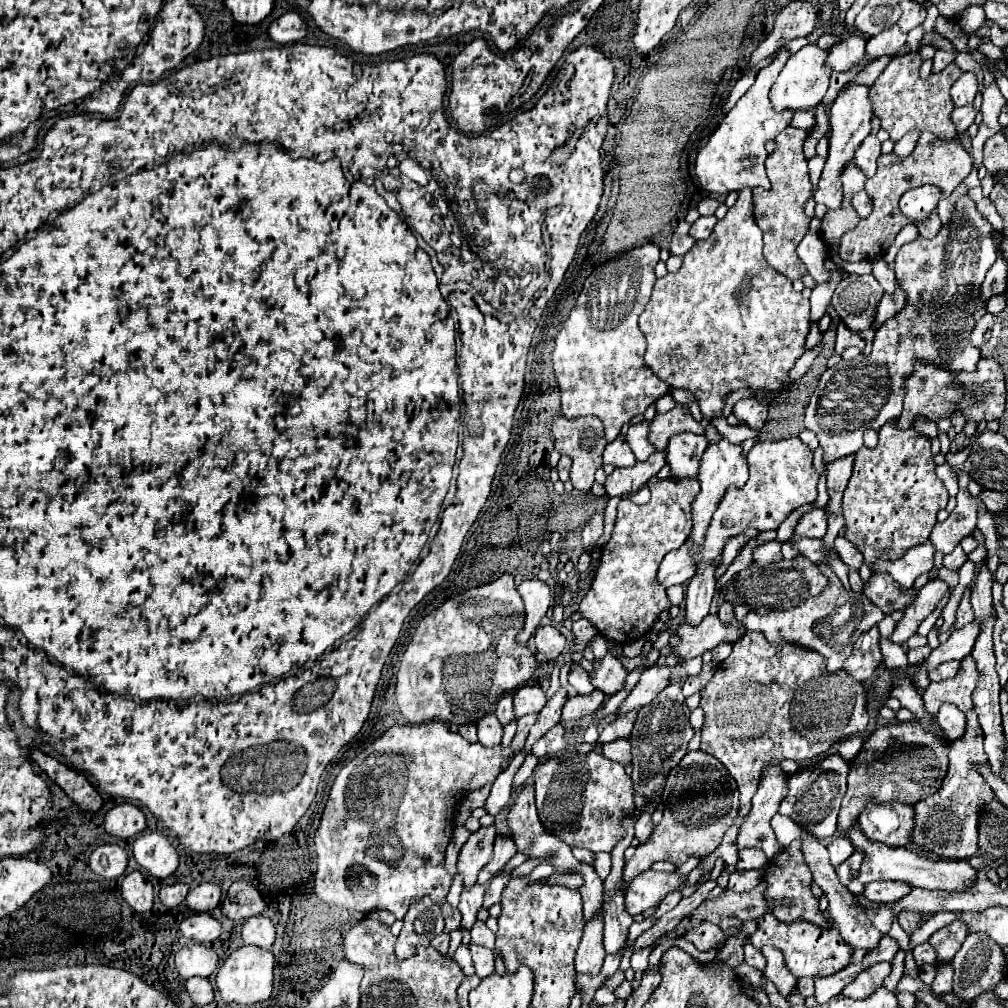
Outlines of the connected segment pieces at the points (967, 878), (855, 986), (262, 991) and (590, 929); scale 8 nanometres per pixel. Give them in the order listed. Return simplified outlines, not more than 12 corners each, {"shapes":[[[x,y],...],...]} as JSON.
{"shapes":[[[864,839],[860,883],[902,881],[922,889],[976,885],[968,861],[930,861],[904,847]],[[874,963],[864,969],[842,993],[864,999],[890,975],[890,963]],[[238,947],[216,973],[228,1005],[254,1005],[272,993],[274,955]],[[602,917],[586,923],[576,973],[598,975],[604,961]]]}

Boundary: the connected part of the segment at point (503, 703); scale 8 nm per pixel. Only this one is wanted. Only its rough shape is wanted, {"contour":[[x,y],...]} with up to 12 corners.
{"contour":[[504,695],[494,705],[494,715],[502,725],[514,719],[512,695]]}

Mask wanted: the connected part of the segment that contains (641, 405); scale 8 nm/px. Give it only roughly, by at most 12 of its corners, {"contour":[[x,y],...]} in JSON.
{"contour":[[658,245],[596,267],[554,341],[562,415],[606,443],[668,385],[638,327]]}

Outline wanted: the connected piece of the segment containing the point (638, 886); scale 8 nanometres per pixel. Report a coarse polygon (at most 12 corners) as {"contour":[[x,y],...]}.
{"contour":[[638,873],[624,891],[630,915],[640,915],[678,889],[686,875]]}

